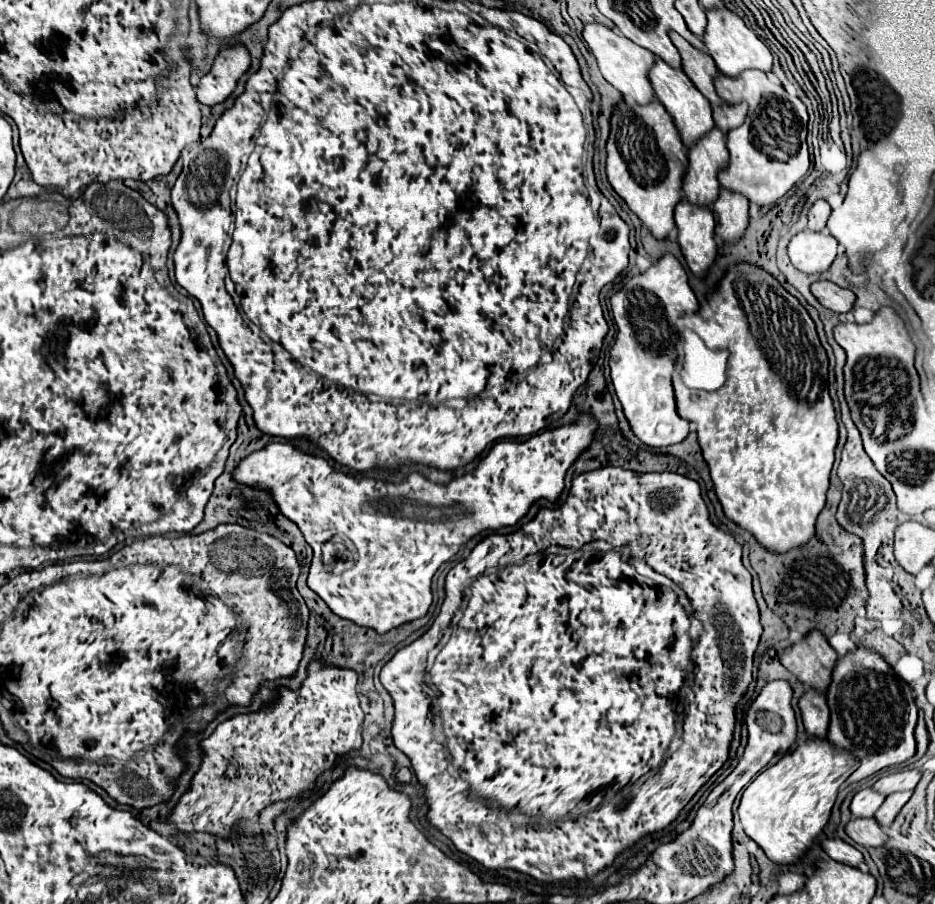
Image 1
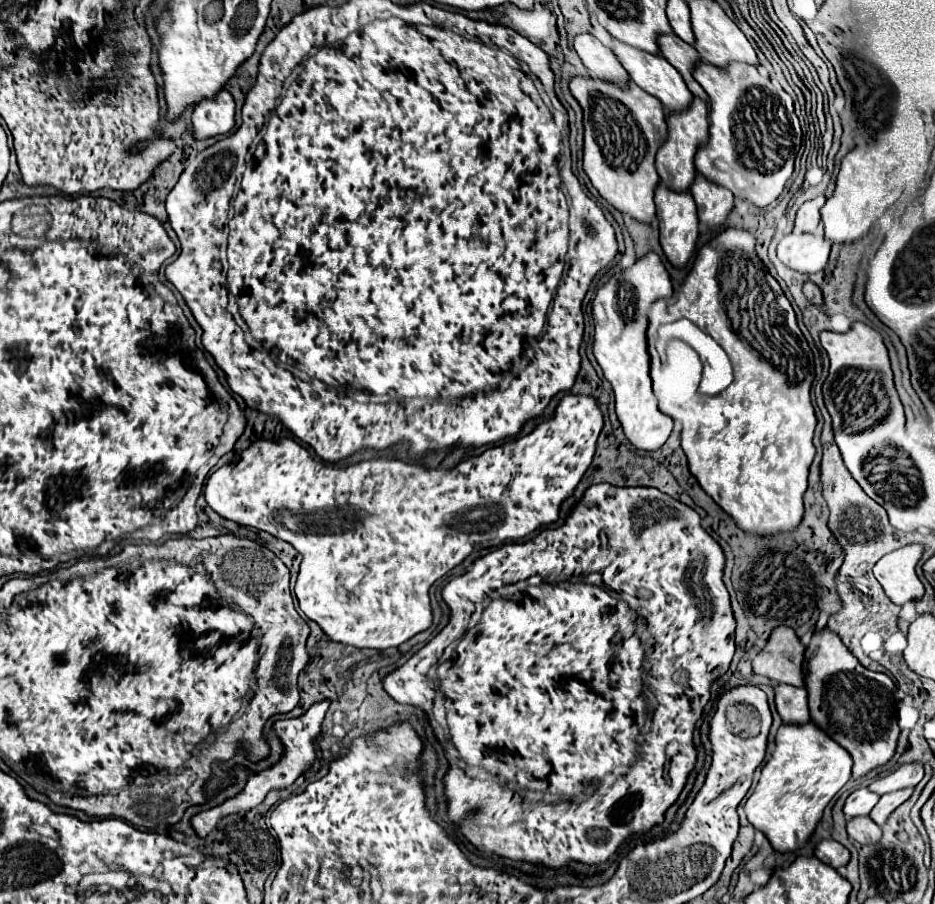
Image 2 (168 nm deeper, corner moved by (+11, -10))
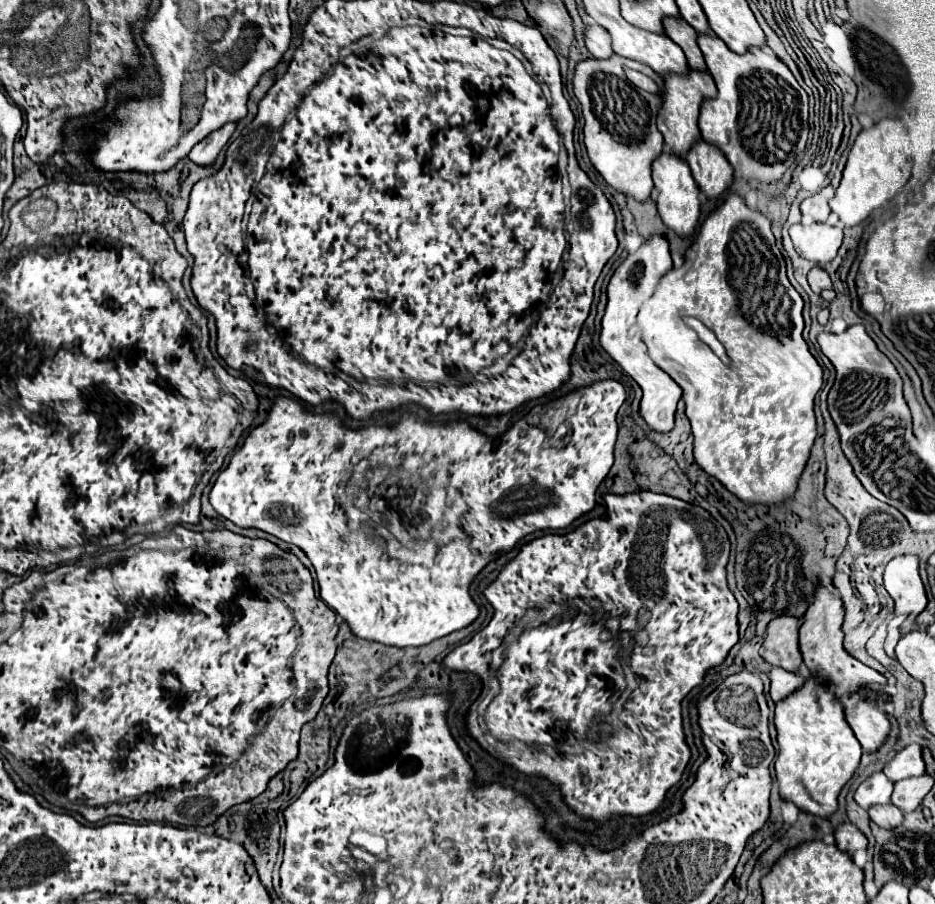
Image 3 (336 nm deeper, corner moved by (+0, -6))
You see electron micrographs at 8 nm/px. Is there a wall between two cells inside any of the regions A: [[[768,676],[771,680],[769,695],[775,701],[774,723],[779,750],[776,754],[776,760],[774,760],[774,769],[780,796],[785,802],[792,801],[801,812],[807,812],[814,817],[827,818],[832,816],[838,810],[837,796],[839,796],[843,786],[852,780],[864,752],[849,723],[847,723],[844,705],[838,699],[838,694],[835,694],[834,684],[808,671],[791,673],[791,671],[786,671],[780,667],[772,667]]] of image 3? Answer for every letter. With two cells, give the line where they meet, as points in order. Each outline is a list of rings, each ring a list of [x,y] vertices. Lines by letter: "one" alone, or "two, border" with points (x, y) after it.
A: two, border (803, 673), (803, 682), (793, 692), (775, 702)

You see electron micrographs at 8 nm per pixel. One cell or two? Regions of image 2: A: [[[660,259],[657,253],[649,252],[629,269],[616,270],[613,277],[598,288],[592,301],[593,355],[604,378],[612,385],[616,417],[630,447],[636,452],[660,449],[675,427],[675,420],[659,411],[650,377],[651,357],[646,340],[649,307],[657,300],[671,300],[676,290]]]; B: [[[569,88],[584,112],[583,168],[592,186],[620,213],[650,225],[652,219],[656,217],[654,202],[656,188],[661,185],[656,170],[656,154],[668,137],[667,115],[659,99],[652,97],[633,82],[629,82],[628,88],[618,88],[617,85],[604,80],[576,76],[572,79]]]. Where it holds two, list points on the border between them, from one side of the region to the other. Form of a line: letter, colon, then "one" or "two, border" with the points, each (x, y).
A: one
B: one

